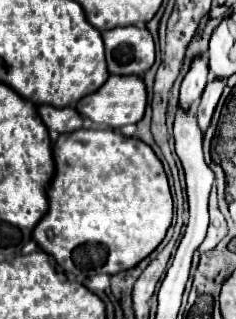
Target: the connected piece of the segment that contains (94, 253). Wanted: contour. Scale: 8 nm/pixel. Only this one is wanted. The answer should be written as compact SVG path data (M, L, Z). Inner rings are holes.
M75 130L69 134L61 134L53 146L53 158L55 158L55 176L53 182L47 190L49 196L49 210L43 216L43 220L35 226L33 230L33 240L39 244L39 248L47 254L51 254L57 264L73 276L83 276L83 278L91 278L97 274L117 274L123 270L133 268L135 264L139 264L143 258L147 258L165 238L167 228L171 226L171 210L173 210L173 202L171 202L171 192L169 192L169 184L167 184L167 174L165 168L161 164L161 160L155 156L155 152L139 138L135 136L123 136L117 130Z

